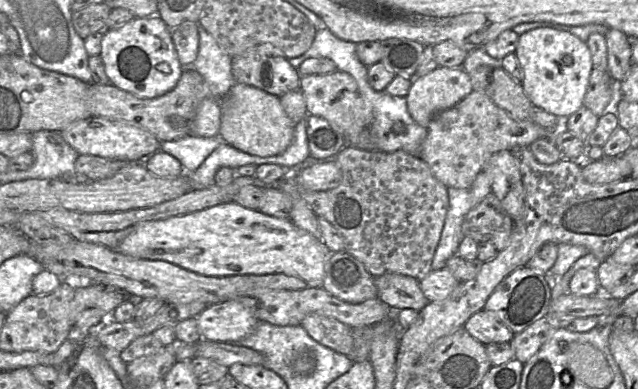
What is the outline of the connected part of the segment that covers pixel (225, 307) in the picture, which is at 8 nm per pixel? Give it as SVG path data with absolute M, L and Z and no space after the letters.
M235 300L209 305L196 318L202 339L228 343L237 343L252 333L259 322Z

